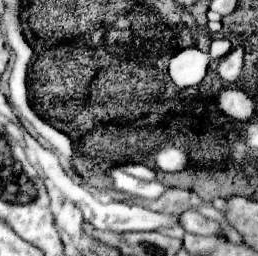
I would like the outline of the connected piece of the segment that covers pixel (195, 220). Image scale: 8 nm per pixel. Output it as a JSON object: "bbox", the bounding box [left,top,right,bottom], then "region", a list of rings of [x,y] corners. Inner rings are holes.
{"bbox":[181,210,221,236],"region":[[[187,210],[187,212],[181,214],[181,226],[187,230],[185,234],[201,234],[201,236],[217,236],[217,234],[221,234],[219,222],[209,220],[209,218],[201,216],[195,210]]]}

